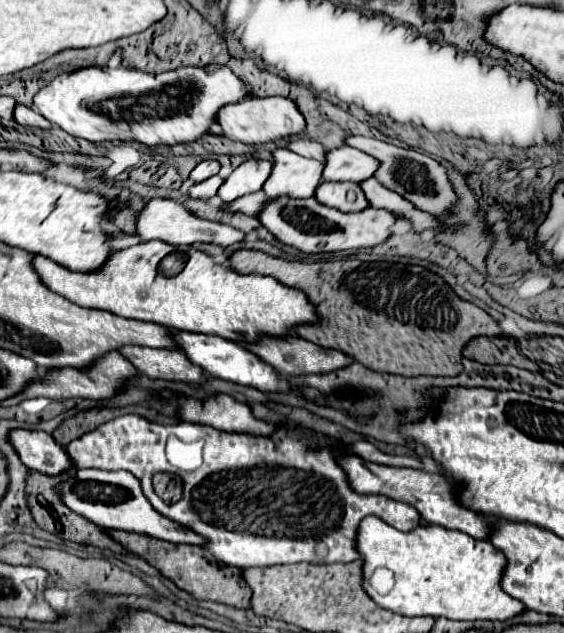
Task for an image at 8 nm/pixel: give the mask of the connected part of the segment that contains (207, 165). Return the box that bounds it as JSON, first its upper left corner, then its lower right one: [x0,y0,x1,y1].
[189,161,221,183]

